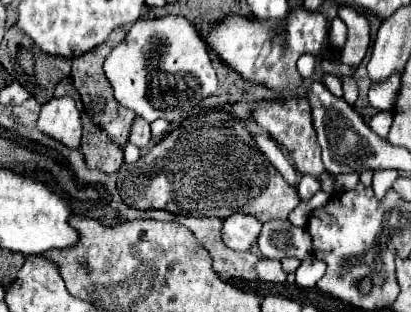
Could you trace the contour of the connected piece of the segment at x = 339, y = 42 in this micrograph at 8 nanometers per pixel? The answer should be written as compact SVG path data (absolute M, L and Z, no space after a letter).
M337 16L334 20L330 22L329 25L329 42L333 48L343 48L347 40L347 28L345 28L345 23Z

